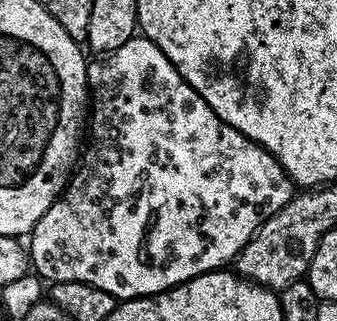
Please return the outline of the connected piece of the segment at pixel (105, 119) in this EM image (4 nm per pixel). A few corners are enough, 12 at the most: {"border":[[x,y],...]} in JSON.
{"border":[[143,37],[30,232],[117,299],[227,268],[294,194]]}

